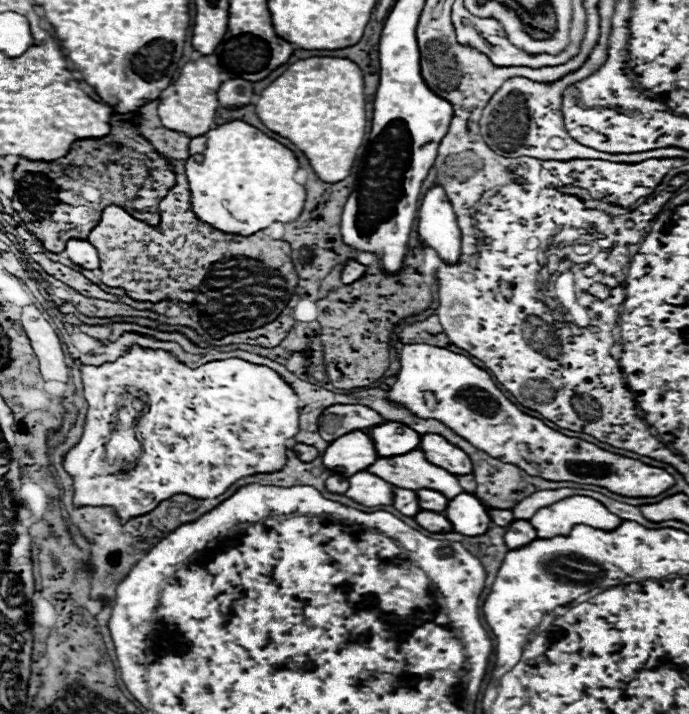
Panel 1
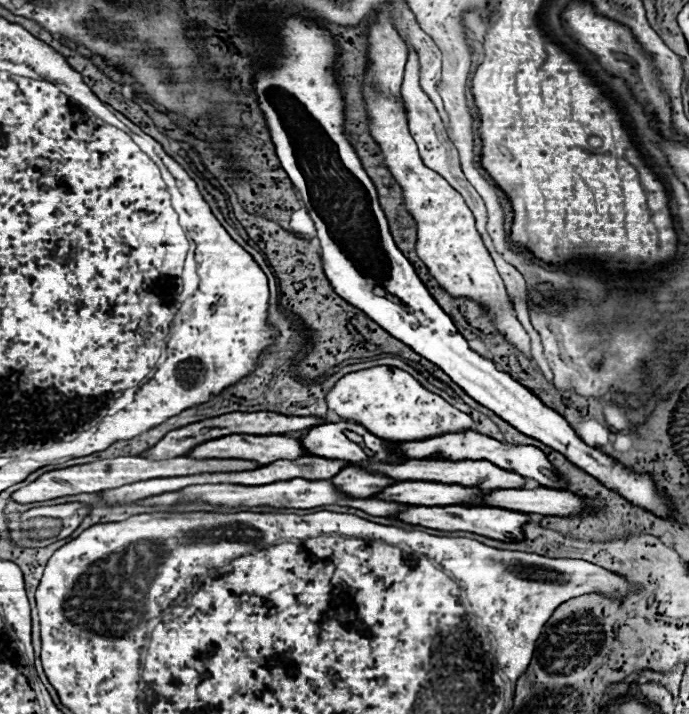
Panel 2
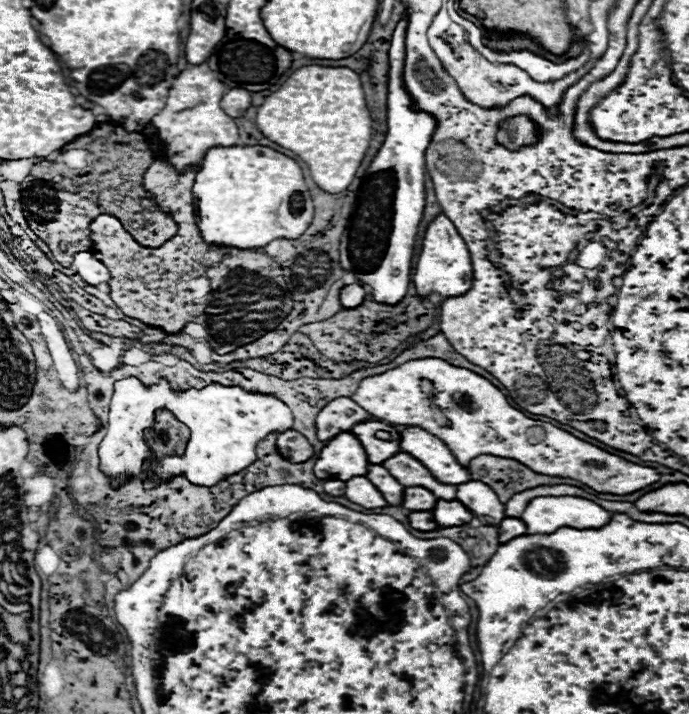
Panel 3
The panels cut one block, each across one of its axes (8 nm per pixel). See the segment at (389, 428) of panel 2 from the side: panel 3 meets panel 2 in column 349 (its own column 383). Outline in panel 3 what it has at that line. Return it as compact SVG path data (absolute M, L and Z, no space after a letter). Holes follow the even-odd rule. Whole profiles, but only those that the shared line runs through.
M440 358L408 360L380 376L364 378L352 400L358 400L366 412L386 424L418 424L428 432L434 432L434 436L444 440L454 452L456 460L466 466L474 456L492 454L518 460L546 476L572 478L598 492L620 496L632 494L660 480L660 474L654 468L632 464L572 436L566 430L524 416L508 404L506 396L490 380Z

